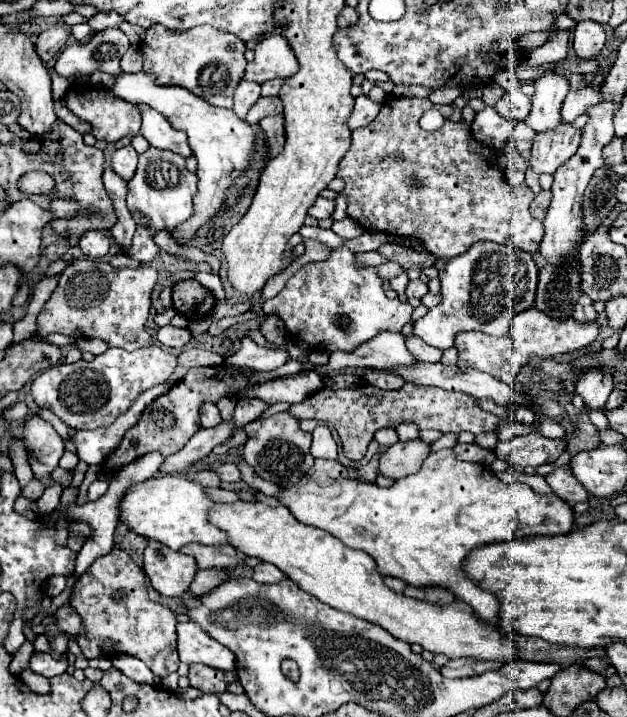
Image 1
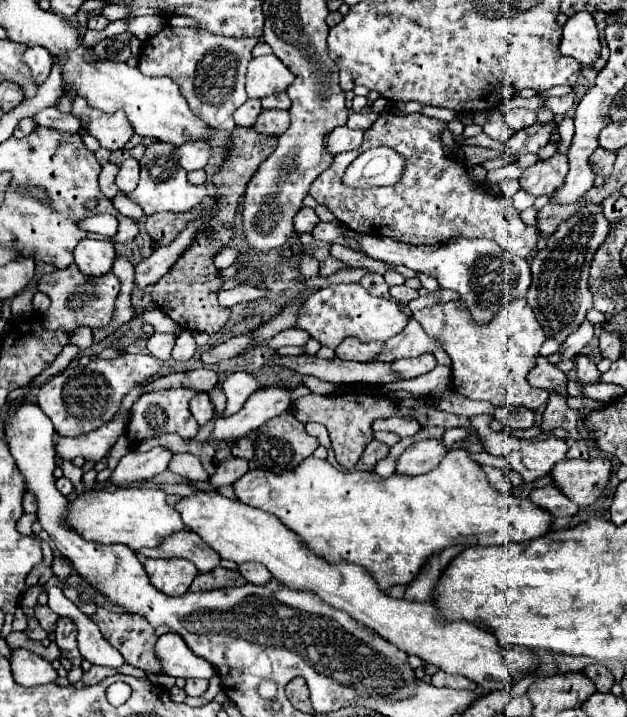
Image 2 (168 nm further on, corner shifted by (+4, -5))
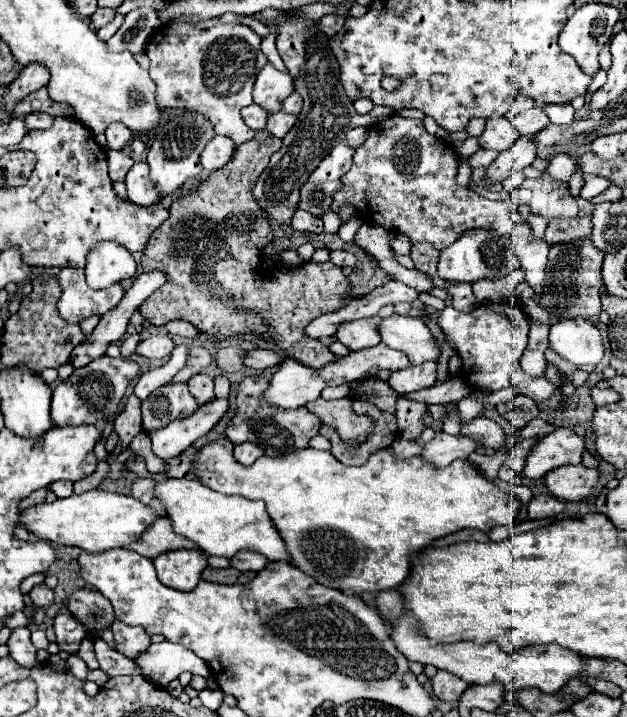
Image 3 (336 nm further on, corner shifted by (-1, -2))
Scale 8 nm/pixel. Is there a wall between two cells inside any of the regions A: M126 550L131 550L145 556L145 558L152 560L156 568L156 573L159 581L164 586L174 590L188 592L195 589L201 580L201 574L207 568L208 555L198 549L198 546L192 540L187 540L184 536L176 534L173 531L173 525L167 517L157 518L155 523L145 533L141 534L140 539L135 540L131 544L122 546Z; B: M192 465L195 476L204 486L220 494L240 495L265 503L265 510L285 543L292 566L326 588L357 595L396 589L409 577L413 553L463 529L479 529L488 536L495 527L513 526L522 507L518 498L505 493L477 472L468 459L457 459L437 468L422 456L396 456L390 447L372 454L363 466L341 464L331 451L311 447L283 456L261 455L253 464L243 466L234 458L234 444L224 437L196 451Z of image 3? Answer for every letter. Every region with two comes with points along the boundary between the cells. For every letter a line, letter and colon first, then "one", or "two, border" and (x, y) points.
A: two, border (197, 549), (180, 548), (164, 551), (152, 560)
B: one

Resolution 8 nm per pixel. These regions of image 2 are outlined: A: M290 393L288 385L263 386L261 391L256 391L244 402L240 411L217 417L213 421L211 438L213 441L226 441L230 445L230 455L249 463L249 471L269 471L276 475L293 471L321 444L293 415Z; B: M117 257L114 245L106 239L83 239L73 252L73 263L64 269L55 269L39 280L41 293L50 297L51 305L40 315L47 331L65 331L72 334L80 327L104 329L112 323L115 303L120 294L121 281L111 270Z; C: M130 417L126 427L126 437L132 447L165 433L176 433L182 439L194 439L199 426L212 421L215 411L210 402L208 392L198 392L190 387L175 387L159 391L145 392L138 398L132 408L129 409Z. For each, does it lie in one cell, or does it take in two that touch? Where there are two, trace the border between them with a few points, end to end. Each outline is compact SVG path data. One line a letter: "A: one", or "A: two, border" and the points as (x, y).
A: two, border (290, 410), (270, 418), (230, 445)
B: two, border (73, 261), (85, 274), (98, 275), (110, 270)
C: two, border (198, 393), (188, 403), (191, 415), (198, 426)

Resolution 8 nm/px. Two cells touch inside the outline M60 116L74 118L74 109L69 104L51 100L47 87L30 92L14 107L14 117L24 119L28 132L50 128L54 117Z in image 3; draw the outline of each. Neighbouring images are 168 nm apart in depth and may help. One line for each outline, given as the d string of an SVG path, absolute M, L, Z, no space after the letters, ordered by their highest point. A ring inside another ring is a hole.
M47 87L30 92L29 95L22 97L14 107L14 117L25 119L25 116L32 112L49 113L53 117L72 117L74 118L74 109L66 103L59 103L51 100Z
M32 112L25 116L24 124L28 132L33 130L45 130L50 128L53 124L53 116L50 116L49 113L44 112Z

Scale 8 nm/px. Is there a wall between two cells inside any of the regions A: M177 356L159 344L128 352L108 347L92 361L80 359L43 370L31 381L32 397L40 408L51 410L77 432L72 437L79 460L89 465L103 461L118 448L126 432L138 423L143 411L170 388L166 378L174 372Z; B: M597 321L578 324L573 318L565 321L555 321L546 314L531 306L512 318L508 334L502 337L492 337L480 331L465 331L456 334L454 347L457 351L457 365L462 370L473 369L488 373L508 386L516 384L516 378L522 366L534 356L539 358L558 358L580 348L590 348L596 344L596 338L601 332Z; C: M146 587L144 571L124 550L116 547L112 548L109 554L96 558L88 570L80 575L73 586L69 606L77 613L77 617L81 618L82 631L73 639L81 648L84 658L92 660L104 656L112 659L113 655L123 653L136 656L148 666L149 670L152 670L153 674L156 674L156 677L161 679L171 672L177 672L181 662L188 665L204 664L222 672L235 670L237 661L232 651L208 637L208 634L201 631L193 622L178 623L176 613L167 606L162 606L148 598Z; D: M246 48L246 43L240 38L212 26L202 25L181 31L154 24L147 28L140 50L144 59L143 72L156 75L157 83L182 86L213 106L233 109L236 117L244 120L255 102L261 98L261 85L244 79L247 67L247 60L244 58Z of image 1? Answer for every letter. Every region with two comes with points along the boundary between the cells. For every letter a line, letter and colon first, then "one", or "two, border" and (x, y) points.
A: two, border (164, 383), (157, 383), (145, 389), (109, 425), (93, 429), (79, 429), (77, 431)
B: one
C: two, border (177, 622), (175, 625), (175, 650), (180, 662)
D: two, border (243, 78), (232, 95), (233, 108)

